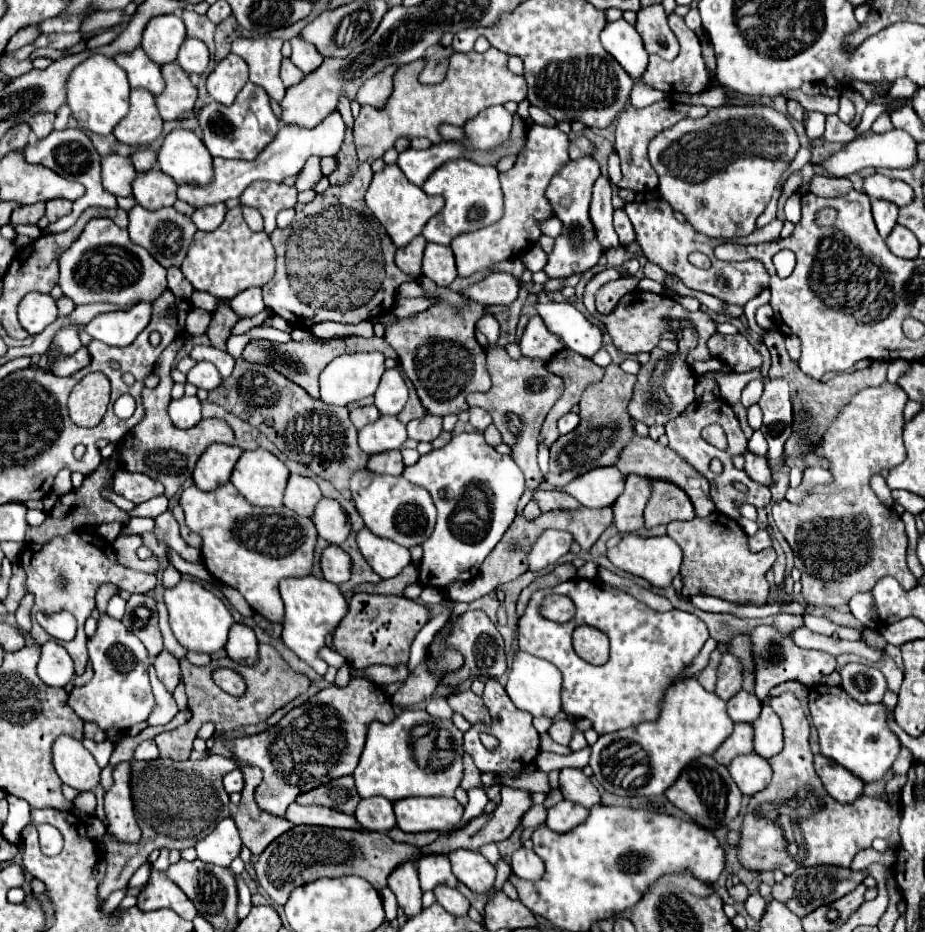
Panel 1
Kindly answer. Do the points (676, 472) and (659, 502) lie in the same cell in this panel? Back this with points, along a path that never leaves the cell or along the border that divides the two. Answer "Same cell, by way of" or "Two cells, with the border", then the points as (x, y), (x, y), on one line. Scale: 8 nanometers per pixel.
Two cells, with the border (651, 480), (666, 481), (666, 483), (676, 485), (677, 488), (682, 489), (692, 502), (695, 516)

